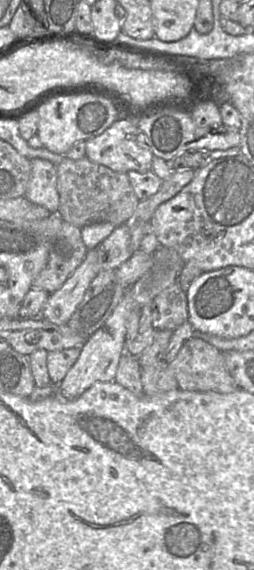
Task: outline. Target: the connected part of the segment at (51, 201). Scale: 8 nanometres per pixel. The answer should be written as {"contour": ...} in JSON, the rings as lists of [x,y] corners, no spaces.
{"contour":[[[41,158],[31,159],[30,165],[31,174],[24,197],[32,204],[46,208],[51,214],[57,214],[60,204],[57,167]]]}

